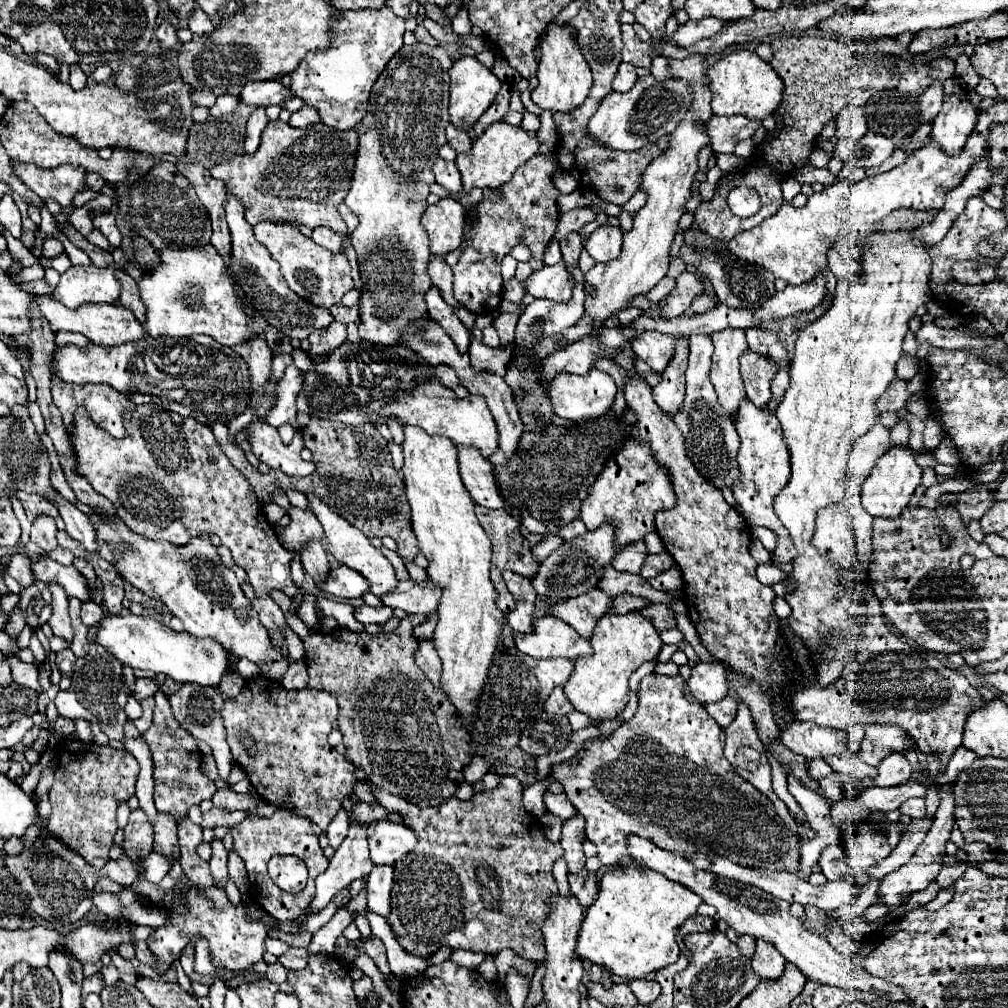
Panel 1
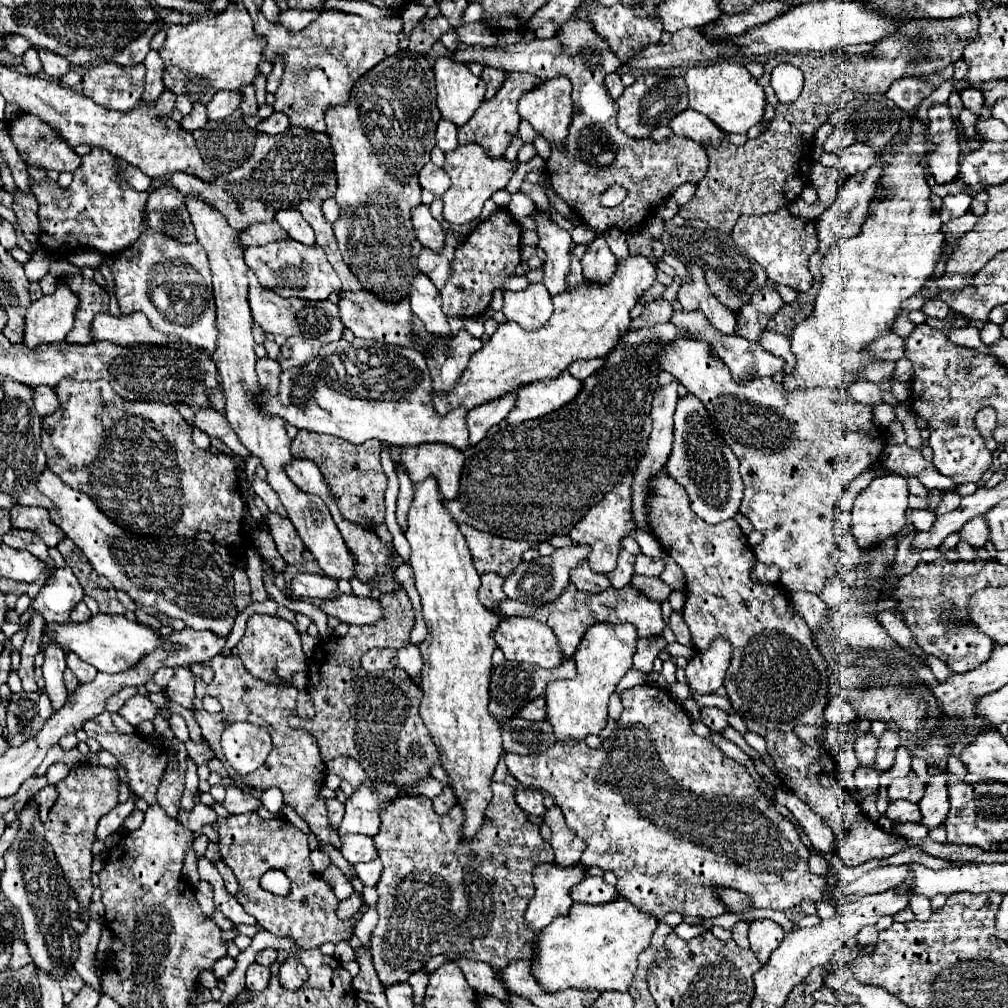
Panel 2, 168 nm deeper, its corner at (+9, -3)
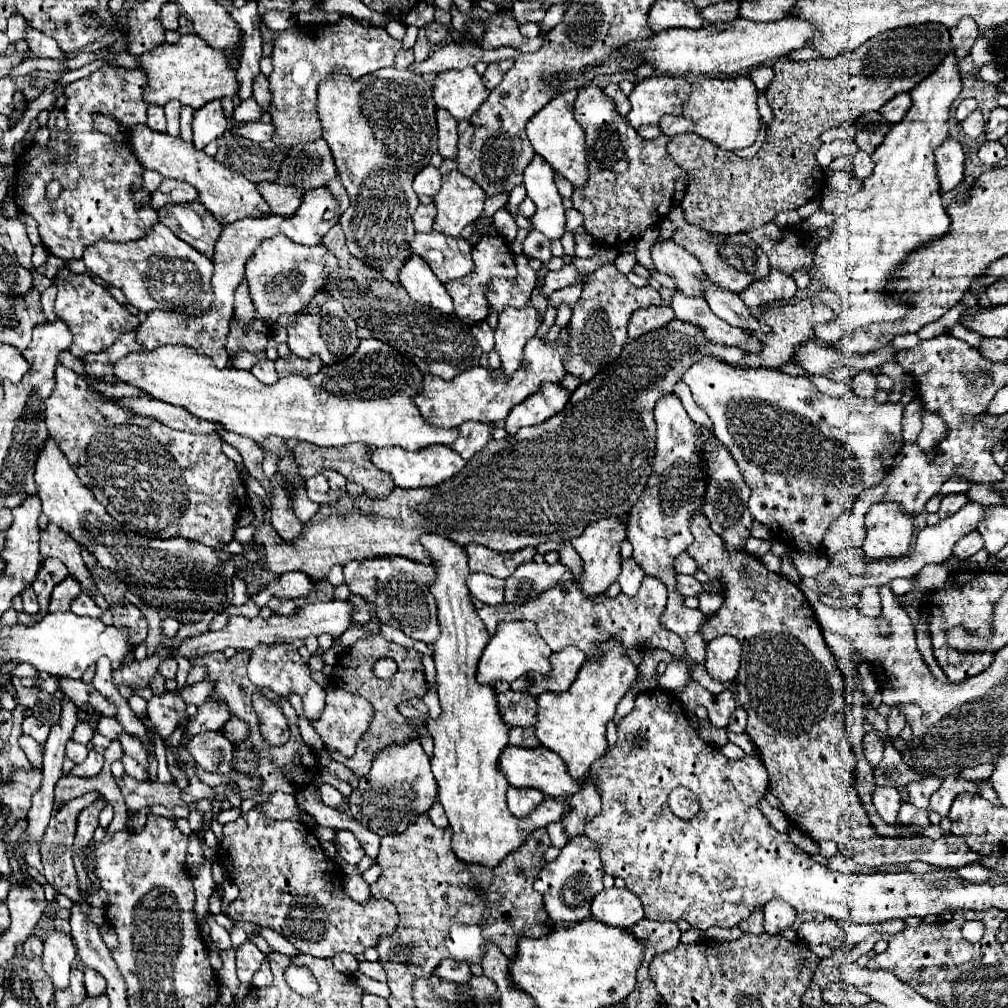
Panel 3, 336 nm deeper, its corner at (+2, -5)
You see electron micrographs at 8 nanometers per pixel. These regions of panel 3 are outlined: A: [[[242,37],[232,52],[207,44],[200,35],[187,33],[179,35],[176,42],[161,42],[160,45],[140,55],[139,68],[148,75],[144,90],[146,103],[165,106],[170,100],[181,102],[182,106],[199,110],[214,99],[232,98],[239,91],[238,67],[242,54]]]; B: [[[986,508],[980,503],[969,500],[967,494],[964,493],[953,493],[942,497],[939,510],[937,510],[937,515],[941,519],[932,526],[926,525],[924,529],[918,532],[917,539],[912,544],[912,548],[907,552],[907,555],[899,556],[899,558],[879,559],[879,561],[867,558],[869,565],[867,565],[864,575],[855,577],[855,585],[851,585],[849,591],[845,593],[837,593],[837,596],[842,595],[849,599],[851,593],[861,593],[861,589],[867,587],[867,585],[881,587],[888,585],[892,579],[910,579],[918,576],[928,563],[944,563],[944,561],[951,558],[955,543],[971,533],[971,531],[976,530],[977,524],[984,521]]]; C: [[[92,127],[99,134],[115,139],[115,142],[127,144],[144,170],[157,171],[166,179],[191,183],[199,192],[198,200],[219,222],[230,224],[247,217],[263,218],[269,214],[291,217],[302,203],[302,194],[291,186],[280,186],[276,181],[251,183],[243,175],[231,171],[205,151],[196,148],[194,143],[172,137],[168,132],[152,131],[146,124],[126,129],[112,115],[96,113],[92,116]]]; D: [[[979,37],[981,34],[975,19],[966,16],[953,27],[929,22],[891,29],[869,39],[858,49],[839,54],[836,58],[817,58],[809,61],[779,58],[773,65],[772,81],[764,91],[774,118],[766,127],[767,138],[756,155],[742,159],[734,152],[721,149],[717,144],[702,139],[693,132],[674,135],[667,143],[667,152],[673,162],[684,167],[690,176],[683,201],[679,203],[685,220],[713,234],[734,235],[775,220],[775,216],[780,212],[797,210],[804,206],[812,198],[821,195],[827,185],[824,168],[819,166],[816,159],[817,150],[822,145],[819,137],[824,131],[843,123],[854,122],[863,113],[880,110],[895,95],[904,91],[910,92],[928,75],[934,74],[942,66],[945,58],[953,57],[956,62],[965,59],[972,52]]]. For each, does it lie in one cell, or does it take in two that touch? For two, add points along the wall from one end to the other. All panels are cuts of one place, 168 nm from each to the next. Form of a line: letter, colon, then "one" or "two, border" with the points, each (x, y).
A: one
B: two, border (969, 500), (955, 512), (941, 519)
C: two, border (257, 184), (257, 190), (267, 203), (270, 213)
D: one

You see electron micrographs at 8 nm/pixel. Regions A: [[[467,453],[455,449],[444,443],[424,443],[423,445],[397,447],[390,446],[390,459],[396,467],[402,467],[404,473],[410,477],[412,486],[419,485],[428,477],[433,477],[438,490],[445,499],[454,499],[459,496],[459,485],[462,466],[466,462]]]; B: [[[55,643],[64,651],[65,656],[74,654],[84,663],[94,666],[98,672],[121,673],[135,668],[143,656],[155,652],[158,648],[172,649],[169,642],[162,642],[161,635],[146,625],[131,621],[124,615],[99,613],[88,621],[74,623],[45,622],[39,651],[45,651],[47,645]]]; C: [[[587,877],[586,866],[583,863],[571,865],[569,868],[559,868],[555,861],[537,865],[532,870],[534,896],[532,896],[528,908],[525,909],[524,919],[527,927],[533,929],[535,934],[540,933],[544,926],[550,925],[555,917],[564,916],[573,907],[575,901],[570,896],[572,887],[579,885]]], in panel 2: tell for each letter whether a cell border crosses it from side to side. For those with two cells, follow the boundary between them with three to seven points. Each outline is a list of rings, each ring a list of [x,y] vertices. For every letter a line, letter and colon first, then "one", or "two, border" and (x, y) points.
A: one
B: one
C: one

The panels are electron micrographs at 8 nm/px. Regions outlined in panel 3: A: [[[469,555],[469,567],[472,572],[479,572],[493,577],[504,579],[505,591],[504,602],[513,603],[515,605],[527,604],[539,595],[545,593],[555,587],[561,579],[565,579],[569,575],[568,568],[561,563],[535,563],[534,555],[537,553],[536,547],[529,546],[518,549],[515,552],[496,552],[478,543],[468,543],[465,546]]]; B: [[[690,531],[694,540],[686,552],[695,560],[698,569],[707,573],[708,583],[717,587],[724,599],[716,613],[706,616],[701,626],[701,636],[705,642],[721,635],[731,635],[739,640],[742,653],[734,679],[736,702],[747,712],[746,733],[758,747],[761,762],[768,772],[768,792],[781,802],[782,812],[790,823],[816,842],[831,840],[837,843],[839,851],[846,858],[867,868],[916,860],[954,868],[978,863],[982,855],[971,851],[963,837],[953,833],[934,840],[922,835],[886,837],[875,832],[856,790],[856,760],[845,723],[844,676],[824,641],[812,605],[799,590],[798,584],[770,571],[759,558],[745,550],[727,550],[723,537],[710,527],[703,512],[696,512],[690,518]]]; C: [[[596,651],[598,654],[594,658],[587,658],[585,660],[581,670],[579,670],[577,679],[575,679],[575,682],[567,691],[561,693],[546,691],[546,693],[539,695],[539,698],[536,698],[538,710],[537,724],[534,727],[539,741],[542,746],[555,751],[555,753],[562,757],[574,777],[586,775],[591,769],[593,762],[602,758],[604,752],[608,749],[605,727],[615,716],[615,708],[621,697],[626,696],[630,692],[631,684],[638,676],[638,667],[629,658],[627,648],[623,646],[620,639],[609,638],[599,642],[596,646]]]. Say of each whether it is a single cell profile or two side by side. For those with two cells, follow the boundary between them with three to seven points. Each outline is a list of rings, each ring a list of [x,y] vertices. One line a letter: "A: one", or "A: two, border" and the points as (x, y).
A: two, border (533, 561), (530, 560), (522, 563), (504, 580)
B: one
C: one

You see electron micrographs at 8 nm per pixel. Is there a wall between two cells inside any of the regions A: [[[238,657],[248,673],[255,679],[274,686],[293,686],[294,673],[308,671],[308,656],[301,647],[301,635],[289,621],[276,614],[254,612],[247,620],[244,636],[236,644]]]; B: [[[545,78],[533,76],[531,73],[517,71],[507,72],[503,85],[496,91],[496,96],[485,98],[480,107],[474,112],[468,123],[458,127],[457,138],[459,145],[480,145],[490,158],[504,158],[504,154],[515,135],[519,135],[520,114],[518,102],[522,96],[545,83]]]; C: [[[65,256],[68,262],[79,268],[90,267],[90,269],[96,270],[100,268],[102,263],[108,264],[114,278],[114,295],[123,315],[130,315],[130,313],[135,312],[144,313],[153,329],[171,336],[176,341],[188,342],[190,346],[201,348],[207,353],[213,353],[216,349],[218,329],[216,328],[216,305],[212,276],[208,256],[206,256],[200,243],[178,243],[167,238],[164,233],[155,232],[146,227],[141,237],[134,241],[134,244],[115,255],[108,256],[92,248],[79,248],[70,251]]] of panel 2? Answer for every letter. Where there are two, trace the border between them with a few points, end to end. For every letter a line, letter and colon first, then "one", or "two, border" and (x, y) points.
A: one
B: one
C: one

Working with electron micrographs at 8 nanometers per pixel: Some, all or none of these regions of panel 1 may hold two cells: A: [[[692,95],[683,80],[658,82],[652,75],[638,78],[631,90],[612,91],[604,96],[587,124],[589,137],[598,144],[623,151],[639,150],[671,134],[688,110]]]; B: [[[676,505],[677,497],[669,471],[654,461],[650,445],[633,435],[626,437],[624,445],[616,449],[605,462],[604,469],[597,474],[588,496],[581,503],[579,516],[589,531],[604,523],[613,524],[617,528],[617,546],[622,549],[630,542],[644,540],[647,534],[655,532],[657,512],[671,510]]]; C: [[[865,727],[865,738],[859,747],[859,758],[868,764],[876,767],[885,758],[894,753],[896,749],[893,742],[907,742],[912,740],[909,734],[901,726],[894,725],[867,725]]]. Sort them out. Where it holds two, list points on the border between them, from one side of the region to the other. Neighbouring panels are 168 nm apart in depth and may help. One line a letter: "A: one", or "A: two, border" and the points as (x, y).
A: one
B: one
C: one

